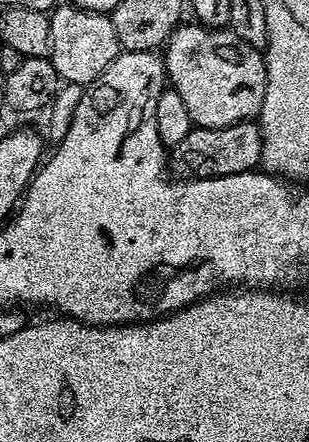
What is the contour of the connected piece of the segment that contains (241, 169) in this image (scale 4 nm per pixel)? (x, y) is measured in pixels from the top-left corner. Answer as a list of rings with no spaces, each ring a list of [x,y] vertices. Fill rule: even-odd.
[[[241,121],[228,127],[192,127],[168,153],[168,169],[175,178],[240,175],[257,170],[262,164],[262,127],[254,121]]]

